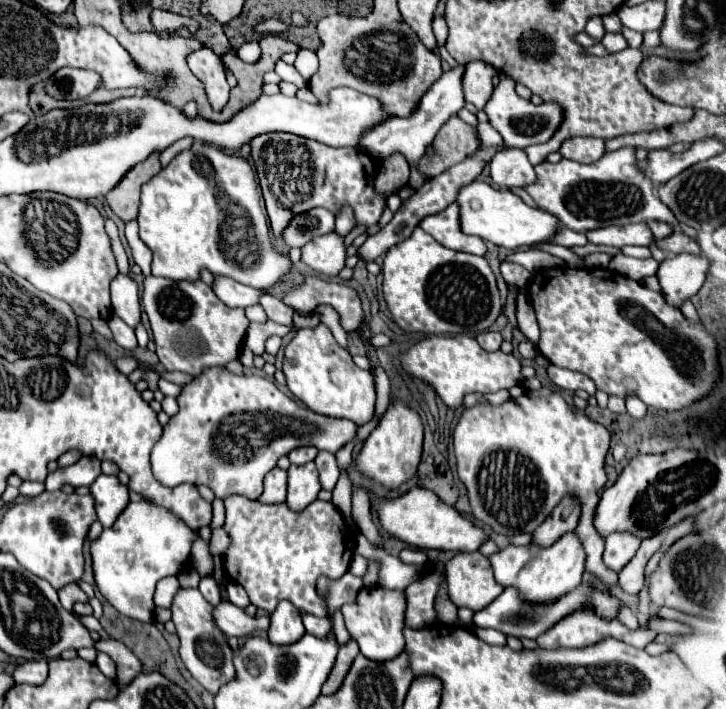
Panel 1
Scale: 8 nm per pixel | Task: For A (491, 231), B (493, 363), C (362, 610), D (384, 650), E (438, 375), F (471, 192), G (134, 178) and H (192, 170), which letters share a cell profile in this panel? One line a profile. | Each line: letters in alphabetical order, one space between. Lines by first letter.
A F
B E
C D
G
H

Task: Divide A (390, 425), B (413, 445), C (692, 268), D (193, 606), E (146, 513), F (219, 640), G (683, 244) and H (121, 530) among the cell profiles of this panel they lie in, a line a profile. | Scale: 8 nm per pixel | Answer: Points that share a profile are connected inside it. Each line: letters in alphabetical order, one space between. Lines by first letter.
A B
C
D F
E H
G

